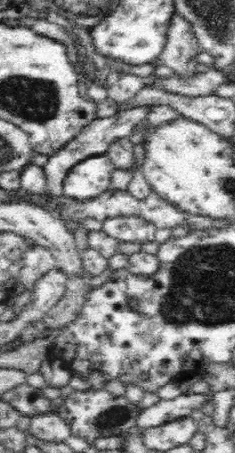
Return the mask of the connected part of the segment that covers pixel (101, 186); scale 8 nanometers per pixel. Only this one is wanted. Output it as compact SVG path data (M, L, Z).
M94 154L78 161L64 181L64 196L85 201L108 190L109 173L114 167L112 159L105 154Z

